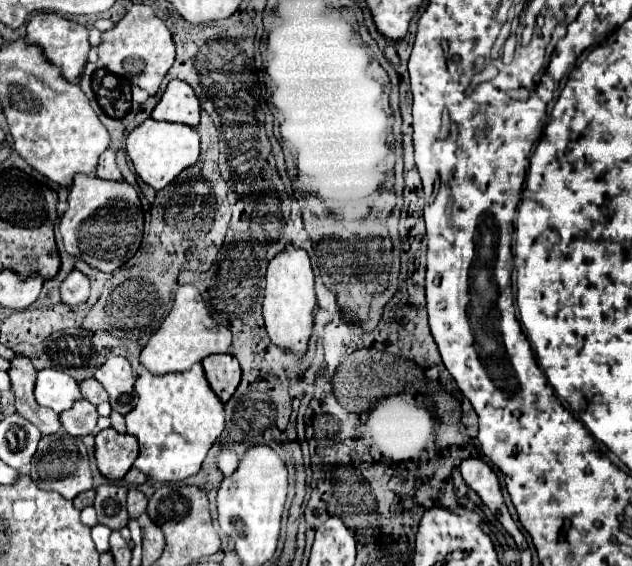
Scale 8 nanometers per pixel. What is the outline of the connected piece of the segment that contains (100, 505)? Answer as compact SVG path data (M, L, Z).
M105 483L97 489L95 505L99 523L115 529L121 529L129 523L129 513L127 513L127 487L123 485L113 485Z

